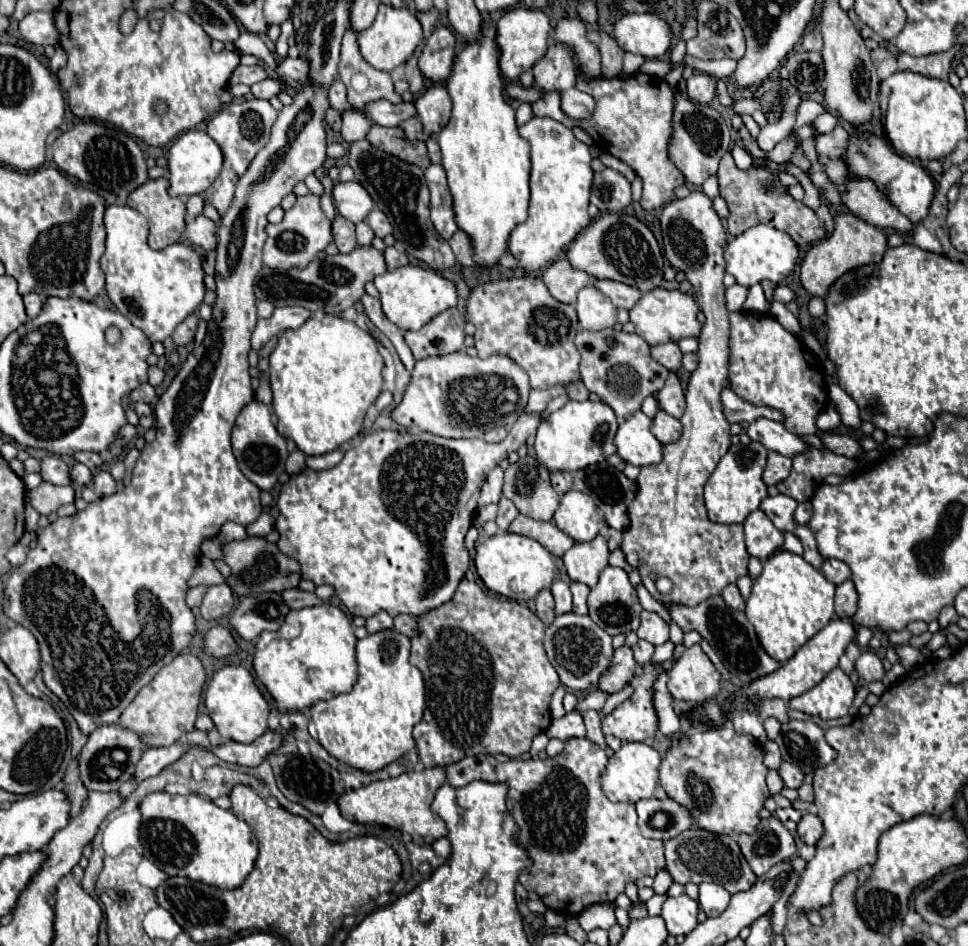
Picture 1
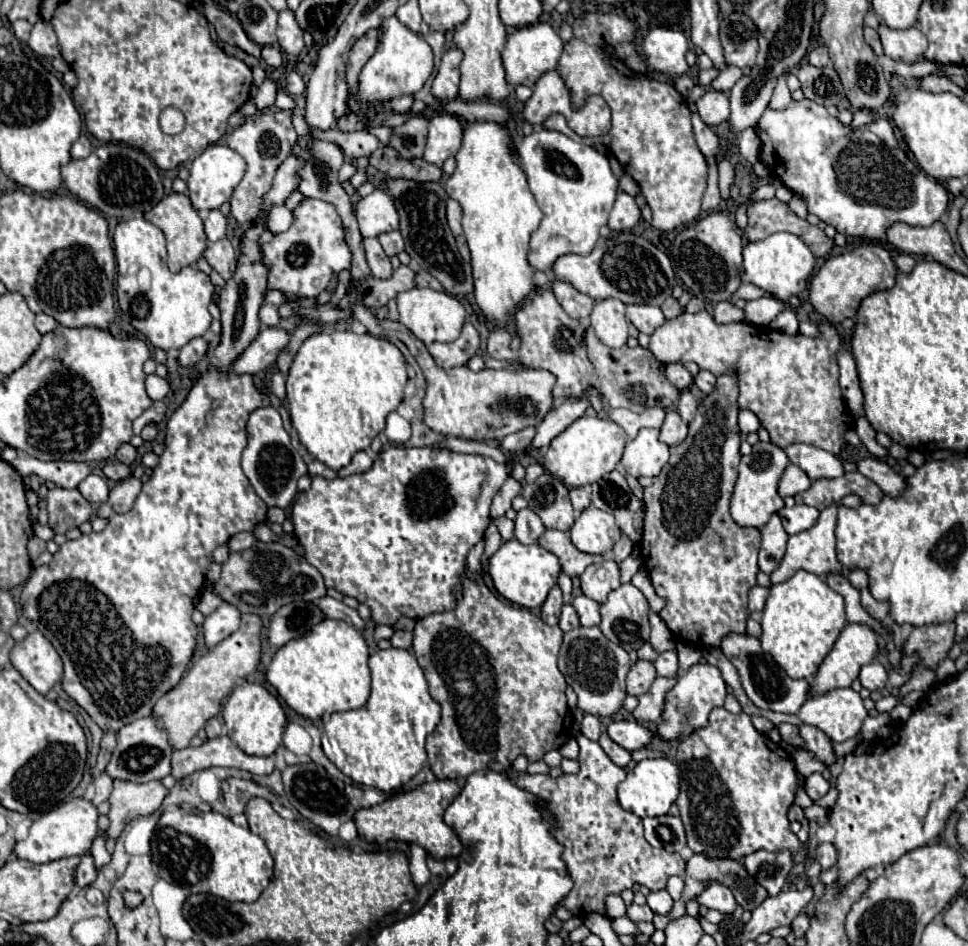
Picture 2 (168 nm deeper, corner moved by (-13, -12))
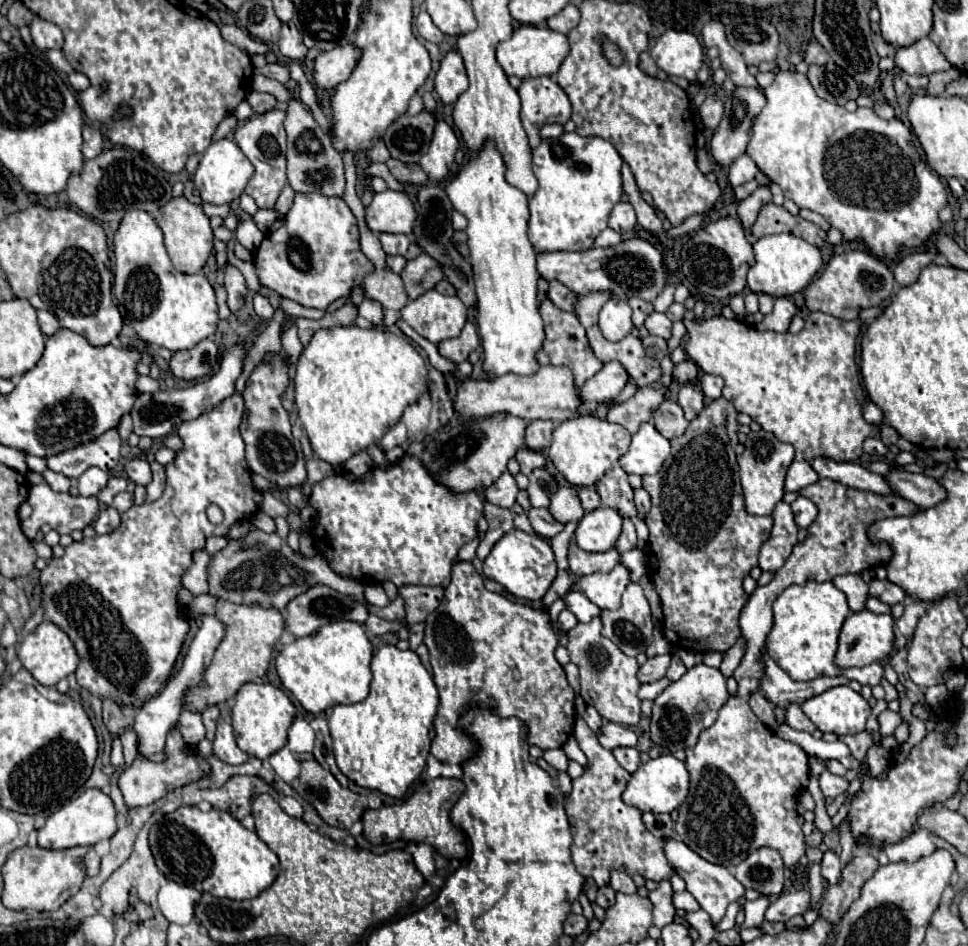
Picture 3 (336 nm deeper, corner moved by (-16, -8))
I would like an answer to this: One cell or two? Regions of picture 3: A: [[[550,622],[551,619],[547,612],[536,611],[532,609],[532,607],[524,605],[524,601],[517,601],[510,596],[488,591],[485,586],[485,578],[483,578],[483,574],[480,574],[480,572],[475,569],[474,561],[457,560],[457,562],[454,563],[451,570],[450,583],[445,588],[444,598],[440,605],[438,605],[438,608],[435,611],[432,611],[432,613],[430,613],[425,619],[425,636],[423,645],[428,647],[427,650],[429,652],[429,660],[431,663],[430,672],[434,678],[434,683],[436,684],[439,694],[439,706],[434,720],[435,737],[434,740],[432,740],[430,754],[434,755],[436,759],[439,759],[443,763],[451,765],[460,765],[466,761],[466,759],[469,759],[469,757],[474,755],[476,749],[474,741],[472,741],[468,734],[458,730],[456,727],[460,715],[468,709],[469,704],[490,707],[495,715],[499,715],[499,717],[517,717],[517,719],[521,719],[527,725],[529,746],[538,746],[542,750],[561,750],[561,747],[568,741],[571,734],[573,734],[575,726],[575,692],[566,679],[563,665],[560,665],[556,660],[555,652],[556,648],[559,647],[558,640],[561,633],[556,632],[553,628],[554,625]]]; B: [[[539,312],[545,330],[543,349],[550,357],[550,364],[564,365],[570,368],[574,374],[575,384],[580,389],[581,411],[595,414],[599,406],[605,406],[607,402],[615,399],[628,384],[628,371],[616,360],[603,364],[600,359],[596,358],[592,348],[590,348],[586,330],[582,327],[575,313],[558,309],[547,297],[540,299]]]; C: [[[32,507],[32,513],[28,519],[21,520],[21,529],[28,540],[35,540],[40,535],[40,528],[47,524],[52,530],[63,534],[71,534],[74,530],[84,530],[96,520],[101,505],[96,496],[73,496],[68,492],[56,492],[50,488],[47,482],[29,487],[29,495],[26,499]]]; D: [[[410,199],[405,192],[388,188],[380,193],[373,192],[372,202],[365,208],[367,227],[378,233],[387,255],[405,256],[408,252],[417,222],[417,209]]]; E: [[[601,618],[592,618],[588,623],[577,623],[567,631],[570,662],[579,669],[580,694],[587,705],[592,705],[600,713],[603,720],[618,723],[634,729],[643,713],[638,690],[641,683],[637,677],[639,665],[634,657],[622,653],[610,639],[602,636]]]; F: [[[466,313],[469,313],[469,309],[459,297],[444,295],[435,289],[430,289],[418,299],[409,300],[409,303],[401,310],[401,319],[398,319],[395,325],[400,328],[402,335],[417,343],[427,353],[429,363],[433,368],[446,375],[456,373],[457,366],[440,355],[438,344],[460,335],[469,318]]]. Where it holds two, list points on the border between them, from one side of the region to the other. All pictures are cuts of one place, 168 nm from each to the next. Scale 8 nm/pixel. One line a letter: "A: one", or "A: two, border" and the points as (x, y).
A: one
B: two, border (603, 364), (599, 370), (578, 387)
C: one
D: two, border (378, 233), (382, 231), (403, 233), (410, 236)
E: one
F: two, border (401, 318), (416, 332), (437, 345)

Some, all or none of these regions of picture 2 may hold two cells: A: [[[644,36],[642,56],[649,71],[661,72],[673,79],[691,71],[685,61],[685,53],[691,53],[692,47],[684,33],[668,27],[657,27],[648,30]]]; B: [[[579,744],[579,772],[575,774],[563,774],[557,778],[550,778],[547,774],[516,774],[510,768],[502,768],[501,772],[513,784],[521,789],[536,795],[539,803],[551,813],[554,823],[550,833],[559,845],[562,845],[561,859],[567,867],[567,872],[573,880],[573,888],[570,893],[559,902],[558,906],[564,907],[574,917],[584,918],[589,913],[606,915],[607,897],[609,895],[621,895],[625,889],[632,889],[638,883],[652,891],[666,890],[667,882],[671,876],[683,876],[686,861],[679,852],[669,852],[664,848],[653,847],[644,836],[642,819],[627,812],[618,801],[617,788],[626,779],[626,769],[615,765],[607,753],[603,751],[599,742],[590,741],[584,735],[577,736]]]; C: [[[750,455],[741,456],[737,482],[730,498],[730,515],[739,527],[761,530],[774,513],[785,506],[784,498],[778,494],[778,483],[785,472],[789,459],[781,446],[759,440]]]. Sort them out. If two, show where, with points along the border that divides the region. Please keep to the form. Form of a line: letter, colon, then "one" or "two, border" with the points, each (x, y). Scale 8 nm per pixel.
A: one
B: one
C: one

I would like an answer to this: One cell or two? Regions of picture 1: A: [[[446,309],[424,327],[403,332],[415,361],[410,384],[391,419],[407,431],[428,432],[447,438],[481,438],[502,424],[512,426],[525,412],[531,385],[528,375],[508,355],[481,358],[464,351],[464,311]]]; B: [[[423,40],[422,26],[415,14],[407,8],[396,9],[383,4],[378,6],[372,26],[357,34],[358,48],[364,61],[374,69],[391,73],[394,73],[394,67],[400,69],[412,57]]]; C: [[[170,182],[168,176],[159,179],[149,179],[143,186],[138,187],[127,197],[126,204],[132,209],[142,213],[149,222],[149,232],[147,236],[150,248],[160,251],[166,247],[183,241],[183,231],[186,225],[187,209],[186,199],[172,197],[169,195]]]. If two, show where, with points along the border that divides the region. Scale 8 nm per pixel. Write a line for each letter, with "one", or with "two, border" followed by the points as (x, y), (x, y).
A: two, border (463, 349), (461, 348), (447, 354), (426, 356), (417, 360)
B: one
C: one

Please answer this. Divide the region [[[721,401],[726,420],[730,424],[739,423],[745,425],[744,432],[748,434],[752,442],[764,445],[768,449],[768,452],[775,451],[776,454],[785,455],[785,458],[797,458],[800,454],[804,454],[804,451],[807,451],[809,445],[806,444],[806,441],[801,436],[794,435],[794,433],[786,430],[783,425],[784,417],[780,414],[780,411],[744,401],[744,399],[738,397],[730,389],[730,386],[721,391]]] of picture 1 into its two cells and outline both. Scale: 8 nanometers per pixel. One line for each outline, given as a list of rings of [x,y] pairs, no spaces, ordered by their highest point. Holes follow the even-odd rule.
[[[727,386],[721,391],[721,401],[724,416],[726,416],[726,420],[728,420],[730,424],[739,423],[747,425],[756,422],[756,419],[759,417],[778,422],[783,422],[784,419],[780,411],[744,401],[744,399],[738,397],[738,395],[730,389],[730,386]]]
[[[764,417],[745,425],[744,432],[752,442],[764,445],[768,452],[775,451],[776,454],[785,455],[785,458],[797,458],[800,454],[804,454],[809,446],[801,436],[786,430],[783,422]]]

